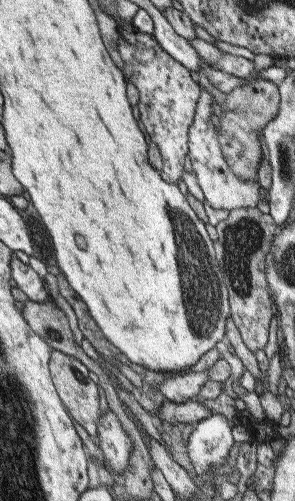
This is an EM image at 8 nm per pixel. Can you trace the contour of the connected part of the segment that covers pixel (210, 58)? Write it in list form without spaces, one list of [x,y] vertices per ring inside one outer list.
[[[199,38],[191,39],[189,43],[210,67],[240,78],[249,78],[254,73],[251,60],[221,52],[212,43]]]

